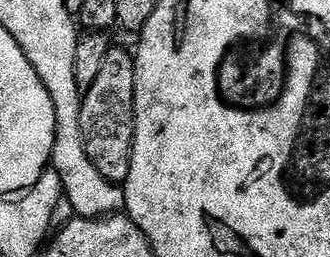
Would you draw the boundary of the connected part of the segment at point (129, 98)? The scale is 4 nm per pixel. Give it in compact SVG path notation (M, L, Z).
M113 45L109 53L105 53L105 62L96 80L89 90L83 92L81 105L81 137L85 137L85 153L89 153L89 161L109 181L123 185L129 177L129 169L133 165L133 141L135 140L135 56L130 50Z

